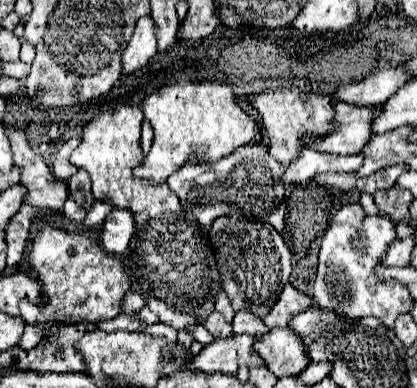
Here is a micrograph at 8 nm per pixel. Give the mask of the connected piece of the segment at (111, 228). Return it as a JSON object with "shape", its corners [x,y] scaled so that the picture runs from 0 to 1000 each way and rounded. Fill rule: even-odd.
{"shape":[[[276,539],[252,559],[252,575],[242,585],[242,631],[257,652],[290,657],[309,637],[319,595],[319,549],[300,539]]]}

